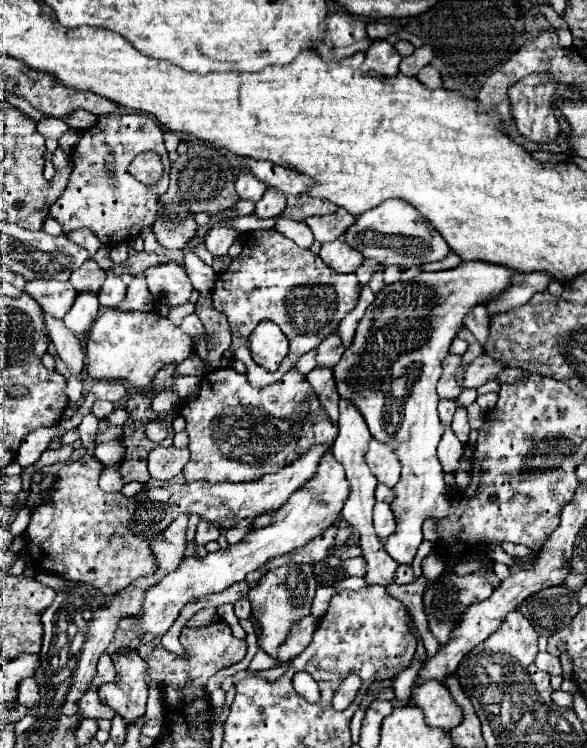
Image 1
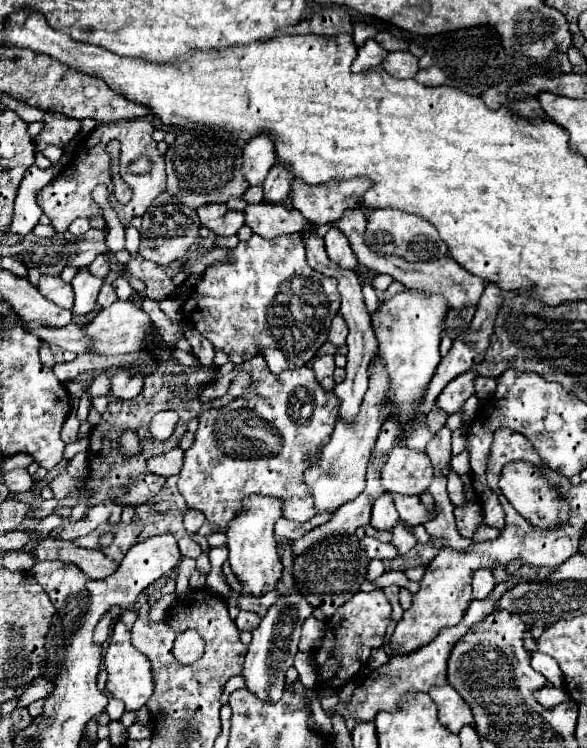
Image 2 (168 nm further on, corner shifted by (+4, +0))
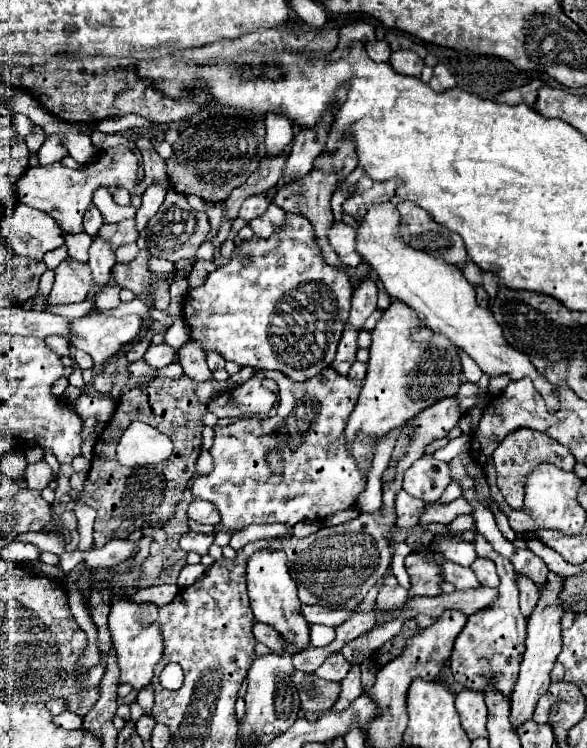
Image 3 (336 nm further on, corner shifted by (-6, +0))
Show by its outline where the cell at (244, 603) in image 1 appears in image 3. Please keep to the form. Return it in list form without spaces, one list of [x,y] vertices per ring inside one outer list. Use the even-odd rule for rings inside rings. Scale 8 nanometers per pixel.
[[[256,622],[254,624],[254,636],[258,642],[266,644],[272,652],[282,652],[282,644],[278,640],[278,632],[276,628],[272,628],[270,624],[262,624],[262,622]]]

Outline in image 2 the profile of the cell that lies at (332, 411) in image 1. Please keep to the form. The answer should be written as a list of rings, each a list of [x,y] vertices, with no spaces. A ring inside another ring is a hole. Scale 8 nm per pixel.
[[[324,354],[324,356],[316,356],[314,358],[314,374],[316,374],[316,380],[322,384],[322,388],[326,390],[332,390],[334,388],[334,380],[332,380],[332,374],[334,374],[334,356],[332,354]]]

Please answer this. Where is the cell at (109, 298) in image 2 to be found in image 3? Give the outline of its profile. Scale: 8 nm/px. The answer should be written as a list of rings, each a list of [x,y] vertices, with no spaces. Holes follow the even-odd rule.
[[[106,286],[106,288],[102,288],[102,290],[98,292],[96,300],[94,300],[96,306],[98,306],[100,310],[112,310],[112,308],[118,308],[118,304],[120,304],[118,292],[120,292],[120,286]]]

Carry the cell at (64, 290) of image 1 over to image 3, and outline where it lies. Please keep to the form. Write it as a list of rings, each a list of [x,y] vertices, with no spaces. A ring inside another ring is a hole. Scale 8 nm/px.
[[[66,258],[58,264],[56,280],[52,292],[48,296],[48,304],[72,304],[82,302],[92,286],[92,276],[88,272],[88,264]]]

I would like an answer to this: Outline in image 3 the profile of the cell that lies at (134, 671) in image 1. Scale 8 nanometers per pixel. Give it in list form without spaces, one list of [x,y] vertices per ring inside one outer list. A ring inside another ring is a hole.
[[[114,600],[108,616],[108,628],[120,666],[120,684],[130,684],[134,690],[150,686],[154,666],[162,658],[162,638],[158,632],[158,614],[154,604],[136,604],[130,600]]]

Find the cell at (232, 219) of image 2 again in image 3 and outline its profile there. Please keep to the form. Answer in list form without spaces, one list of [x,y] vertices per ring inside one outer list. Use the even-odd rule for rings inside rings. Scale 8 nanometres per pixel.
[[[264,194],[250,196],[250,198],[246,198],[246,200],[244,200],[244,204],[242,204],[242,208],[240,208],[238,218],[242,218],[242,220],[250,222],[250,220],[254,220],[256,216],[262,216],[262,214],[266,212],[266,208],[268,208],[268,202],[266,202],[266,196],[264,196]]]

